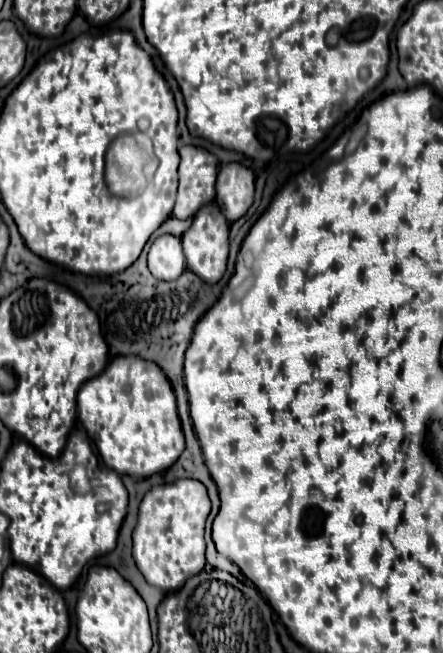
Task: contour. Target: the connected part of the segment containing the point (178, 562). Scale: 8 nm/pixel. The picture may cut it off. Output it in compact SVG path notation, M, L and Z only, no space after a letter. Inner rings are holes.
M178 479L152 487L140 507L138 523L132 533L132 557L144 579L164 591L180 589L188 577L204 569L204 525L210 513L206 487L194 479Z

